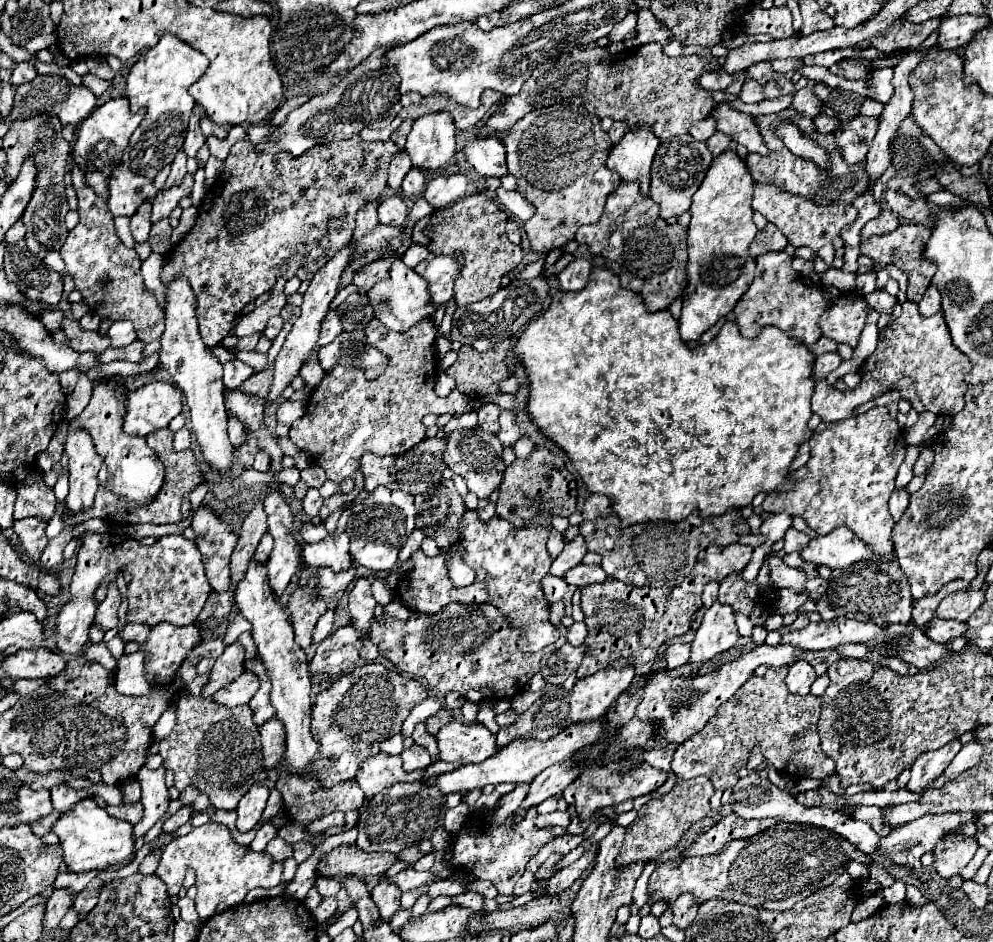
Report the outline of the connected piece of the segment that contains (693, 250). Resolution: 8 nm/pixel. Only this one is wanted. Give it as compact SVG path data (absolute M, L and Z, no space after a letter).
M727 150L725 154L721 154L721 158L715 158L713 166L709 166L707 170L703 184L693 196L693 206L691 206L693 218L689 224L689 238L687 238L687 244L689 244L687 278L689 282L683 294L683 312L679 318L681 338L685 342L699 340L719 318L727 316L755 278L755 258L749 254L749 246L757 234L757 226L753 224L751 198L753 198L753 178L745 162L737 156L737 152Z

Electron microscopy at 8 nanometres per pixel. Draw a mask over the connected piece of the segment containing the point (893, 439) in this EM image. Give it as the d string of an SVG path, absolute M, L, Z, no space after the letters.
M871 408L869 412L861 414L861 416L853 416L847 420L839 420L839 422L821 422L811 440L811 458L809 462L793 472L793 480L795 486L787 492L771 492L767 494L765 502L763 502L763 510L765 512L785 512L791 516L801 516L807 526L811 530L815 530L819 536L827 534L827 530L835 530L839 526L847 526L851 530L857 530L857 536L861 540L865 540L865 536L881 536L877 534L877 530L893 530L895 522L889 514L887 508L887 500L895 488L895 478L899 472L899 466L905 460L905 438L903 438L903 430L899 428L897 420L891 418L887 408Z

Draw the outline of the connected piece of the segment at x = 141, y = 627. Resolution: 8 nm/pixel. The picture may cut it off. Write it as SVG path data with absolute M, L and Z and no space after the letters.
M127 624L119 636L121 636L123 642L137 642L137 644L141 644L149 636L149 632L151 632L151 628L147 624Z

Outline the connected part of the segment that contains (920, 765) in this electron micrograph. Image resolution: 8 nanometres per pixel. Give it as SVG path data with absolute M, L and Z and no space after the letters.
M951 740L949 744L945 744L939 750L931 750L931 752L921 754L915 760L915 764L911 766L911 780L907 784L907 790L923 792L931 780L935 780L937 776L943 774L943 770L951 764L951 760L955 758L955 754L959 750L961 750L961 742Z

